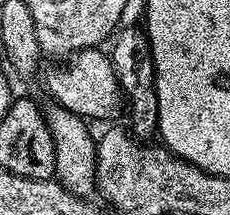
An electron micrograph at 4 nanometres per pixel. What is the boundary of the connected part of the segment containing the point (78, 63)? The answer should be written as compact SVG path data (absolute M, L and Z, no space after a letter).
M105 49L81 50L65 64L54 64L46 74L46 90L53 101L72 112L78 118L110 118L124 106L122 89L116 80L116 72Z

